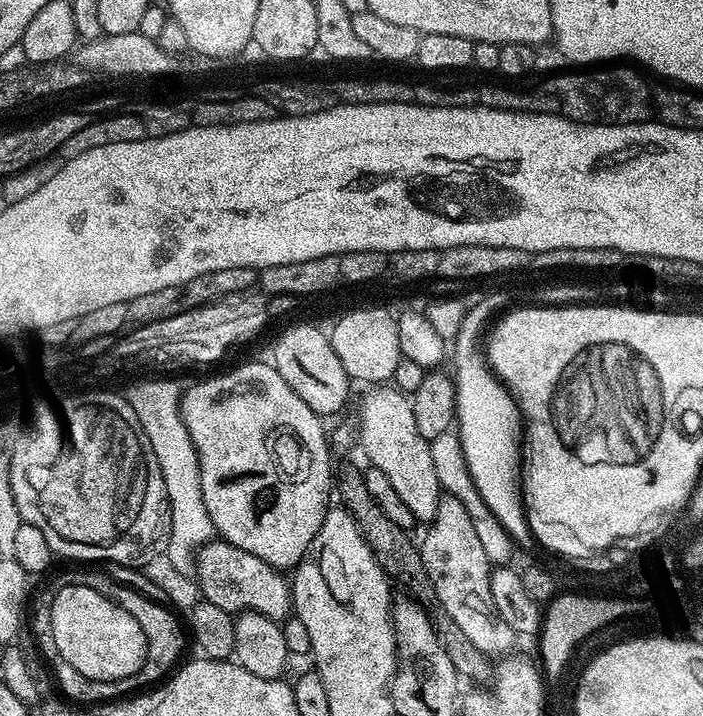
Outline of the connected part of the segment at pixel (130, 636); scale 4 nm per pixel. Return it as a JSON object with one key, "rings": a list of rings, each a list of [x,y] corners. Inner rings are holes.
{"rings":[[[66,586],[55,591],[52,633],[54,646],[58,646],[60,651],[59,659],[65,660],[74,670],[78,670],[78,674],[86,674],[86,678],[94,682],[125,680],[143,669],[148,658],[148,634],[145,625],[139,624],[129,609],[123,608],[117,601],[106,598],[90,586]]]}

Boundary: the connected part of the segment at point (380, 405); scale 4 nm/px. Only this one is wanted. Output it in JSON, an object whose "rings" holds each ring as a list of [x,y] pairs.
{"rings":[[[376,386],[365,392],[368,393],[360,412],[360,444],[368,455],[367,463],[390,478],[390,486],[394,486],[398,498],[406,502],[417,522],[430,522],[438,510],[442,489],[431,443],[418,434],[411,399],[395,386]]]}

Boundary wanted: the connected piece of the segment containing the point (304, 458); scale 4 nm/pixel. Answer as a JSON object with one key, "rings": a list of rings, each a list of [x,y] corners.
{"rings":[[[244,364],[241,368],[236,368],[233,372],[228,372],[225,376],[212,376],[209,380],[200,380],[192,389],[183,393],[180,402],[180,413],[184,415],[184,421],[191,434],[192,441],[196,447],[196,453],[200,459],[200,485],[202,486],[202,496],[206,502],[206,508],[212,519],[213,529],[229,544],[238,546],[238,550],[246,550],[264,562],[270,562],[270,566],[281,570],[295,569],[300,560],[306,554],[310,542],[314,542],[314,534],[322,526],[324,516],[327,514],[330,501],[328,495],[334,492],[334,482],[332,486],[332,456],[328,453],[330,448],[330,436],[324,433],[325,421],[290,386],[286,386],[286,378],[278,374],[278,370],[271,364]]]}

